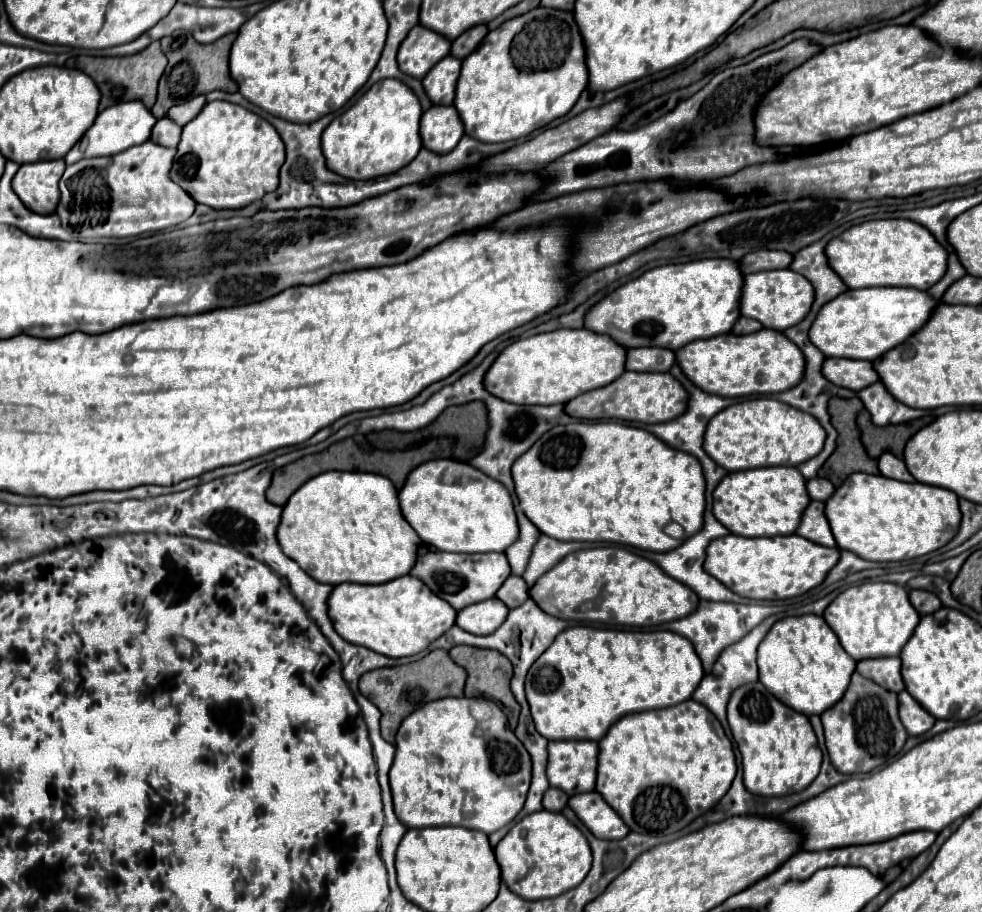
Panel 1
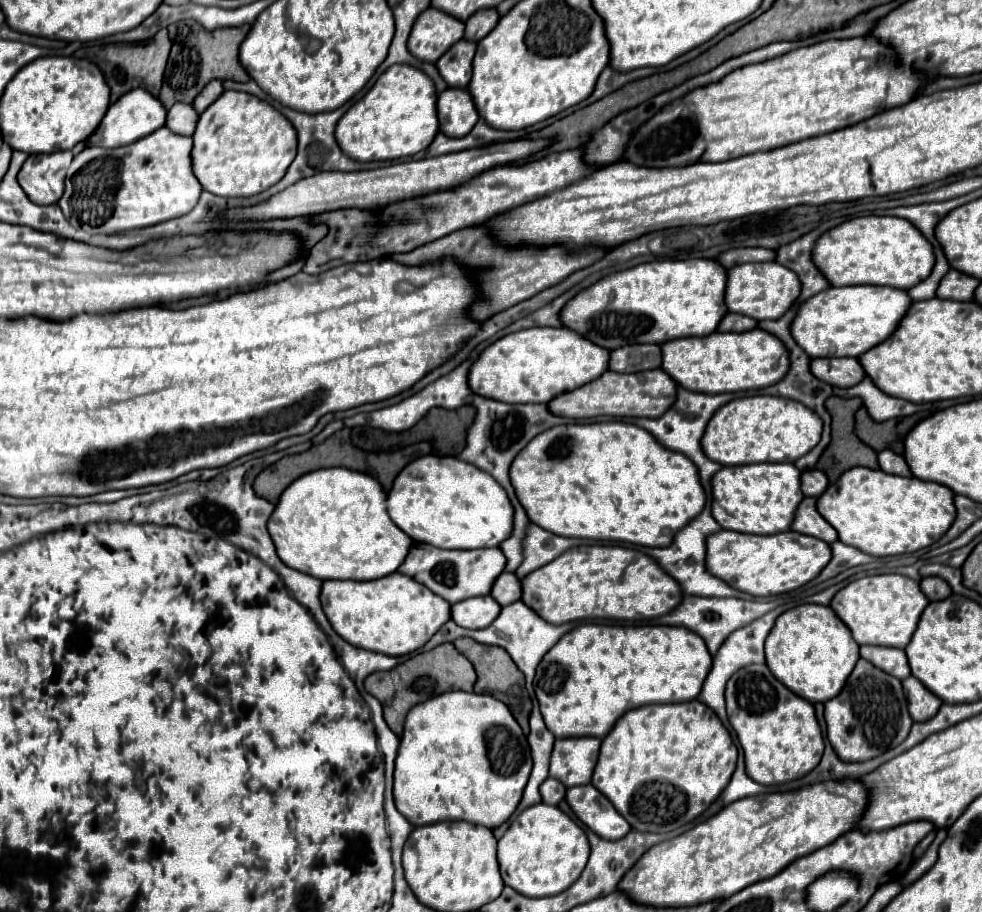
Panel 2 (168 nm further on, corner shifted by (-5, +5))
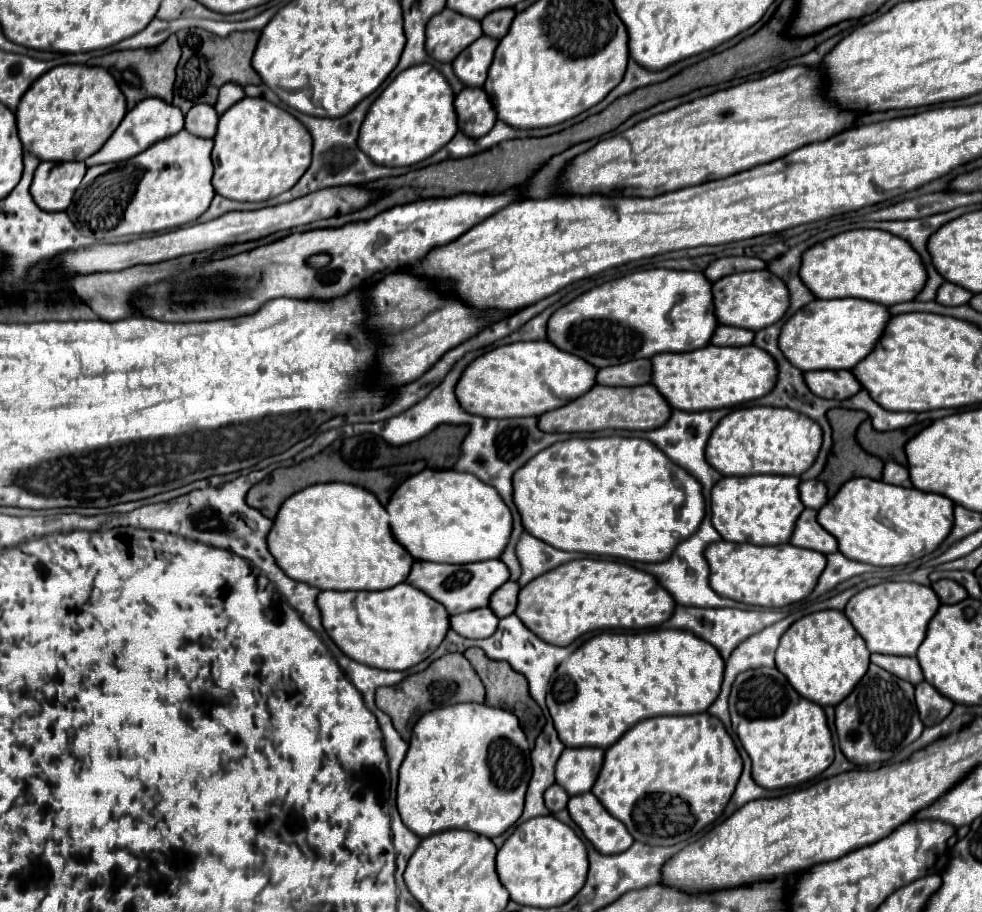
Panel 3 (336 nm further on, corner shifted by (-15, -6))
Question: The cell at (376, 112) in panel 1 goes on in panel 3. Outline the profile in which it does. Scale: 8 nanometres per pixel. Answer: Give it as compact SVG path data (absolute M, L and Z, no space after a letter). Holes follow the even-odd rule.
M431 64L407 68L371 104L359 134L359 148L383 166L411 166L441 150L457 132L453 90Z

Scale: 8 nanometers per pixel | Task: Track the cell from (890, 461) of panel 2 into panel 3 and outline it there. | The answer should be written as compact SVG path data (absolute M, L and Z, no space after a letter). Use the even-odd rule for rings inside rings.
M891 460L891 462L885 462L883 480L885 480L887 484L895 484L895 486L911 486L907 468L903 468L901 464L897 464L897 462L893 462L893 460Z

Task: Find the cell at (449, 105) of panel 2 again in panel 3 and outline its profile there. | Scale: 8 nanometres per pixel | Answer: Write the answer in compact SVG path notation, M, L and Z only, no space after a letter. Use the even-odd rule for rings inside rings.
M463 88L455 98L459 130L471 138L485 136L497 122L495 106L483 88Z

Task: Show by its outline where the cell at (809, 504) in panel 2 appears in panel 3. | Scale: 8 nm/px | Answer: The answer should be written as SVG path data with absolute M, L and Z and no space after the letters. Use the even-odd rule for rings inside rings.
M803 510L799 520L797 520L797 526L795 526L795 532L791 536L791 544L793 546L799 546L799 548L807 548L807 550L815 550L815 552L821 552L821 554L831 554L831 552L837 552L837 542L835 538L819 526L817 522L817 512L815 510Z

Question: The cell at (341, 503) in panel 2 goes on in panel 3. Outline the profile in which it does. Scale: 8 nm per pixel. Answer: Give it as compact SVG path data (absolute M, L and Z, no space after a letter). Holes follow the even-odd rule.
M331 482L315 484L303 488L289 496L279 508L273 528L267 536L269 552L273 554L279 568L293 580L307 582L319 590L385 590L393 588L399 582L405 582L407 572L411 570L413 558L395 544L391 528L387 524L387 512L379 500L365 488Z

